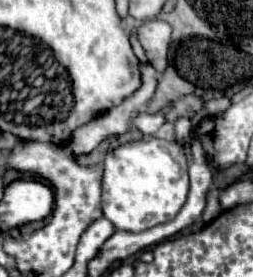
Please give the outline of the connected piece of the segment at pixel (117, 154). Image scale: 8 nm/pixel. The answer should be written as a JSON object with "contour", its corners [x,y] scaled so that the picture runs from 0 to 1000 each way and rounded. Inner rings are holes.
{"contour":[[[561,498],[451,534],[411,570],[403,765],[458,830],[561,838],[672,801],[727,744],[743,700],[743,592],[711,520],[640,498]]]}

